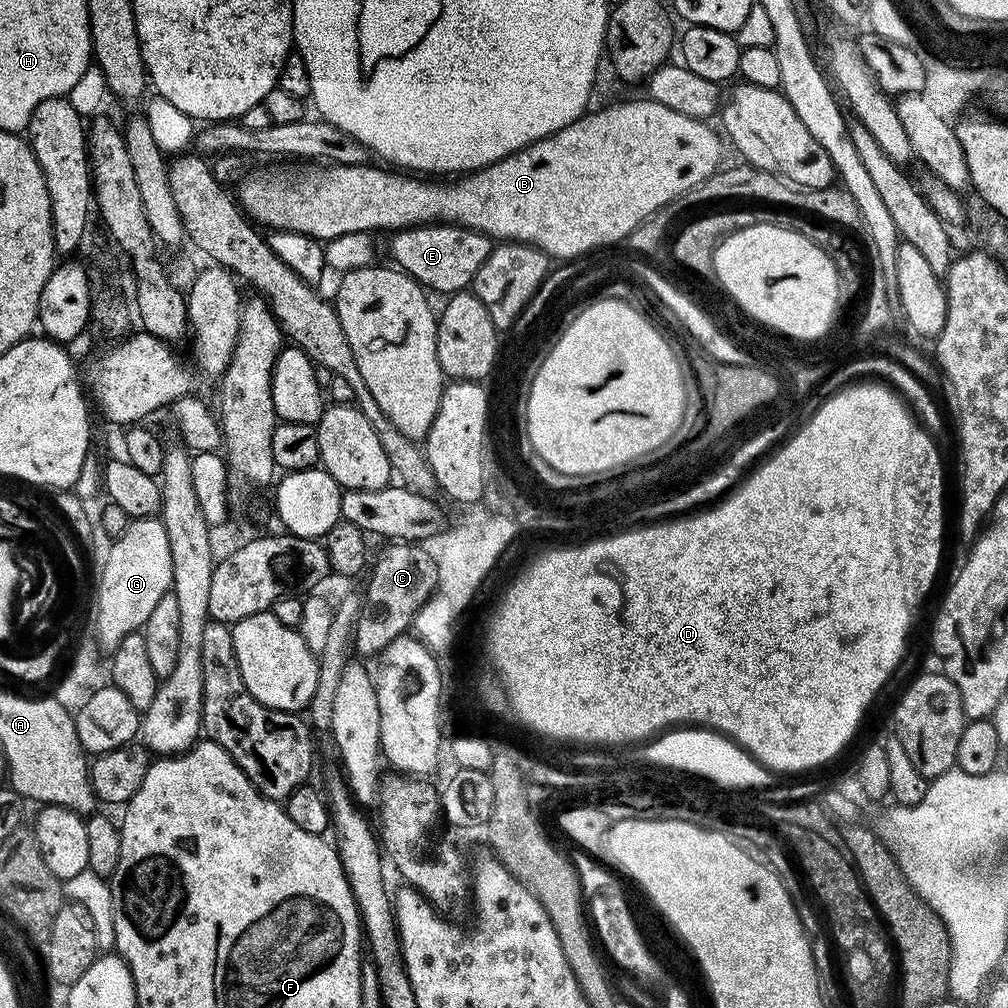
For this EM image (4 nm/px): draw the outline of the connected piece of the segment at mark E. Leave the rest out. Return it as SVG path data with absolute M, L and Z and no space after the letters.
M420 224L415 228L401 228L393 231L392 236L392 260L399 271L408 273L413 280L417 280L425 289L433 288L436 292L453 294L463 292L471 285L472 279L478 273L479 268L488 258L494 247L493 237L479 232L473 228L463 228L461 224Z

